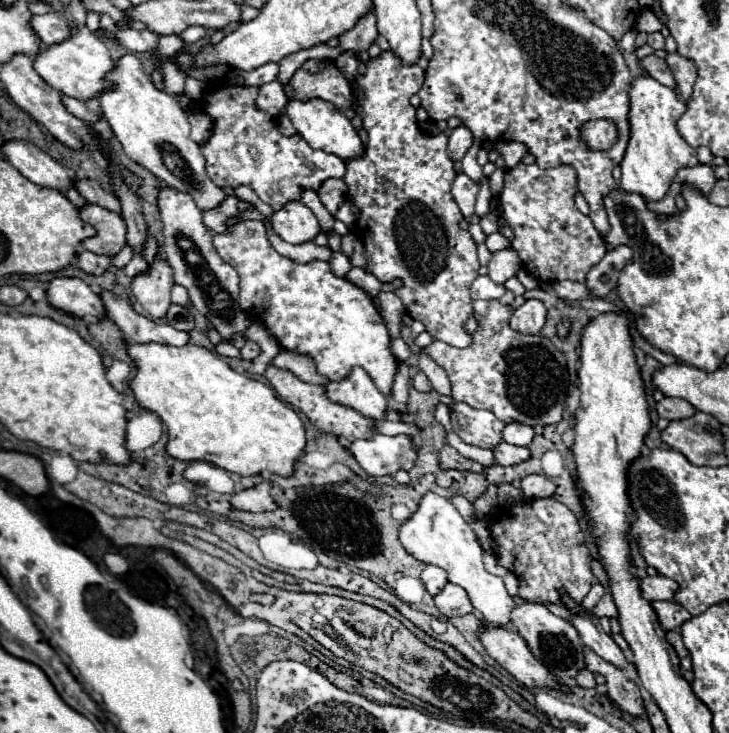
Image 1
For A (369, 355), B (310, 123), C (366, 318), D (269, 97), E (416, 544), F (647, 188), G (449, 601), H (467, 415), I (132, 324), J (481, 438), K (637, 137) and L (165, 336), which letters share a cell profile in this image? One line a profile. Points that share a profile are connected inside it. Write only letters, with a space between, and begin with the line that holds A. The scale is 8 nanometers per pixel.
A C
B
D
E
F K
G
H J
I L

